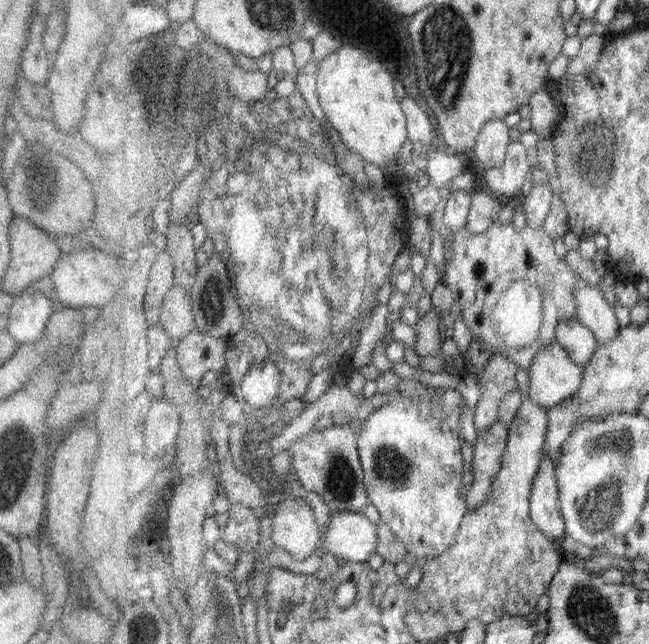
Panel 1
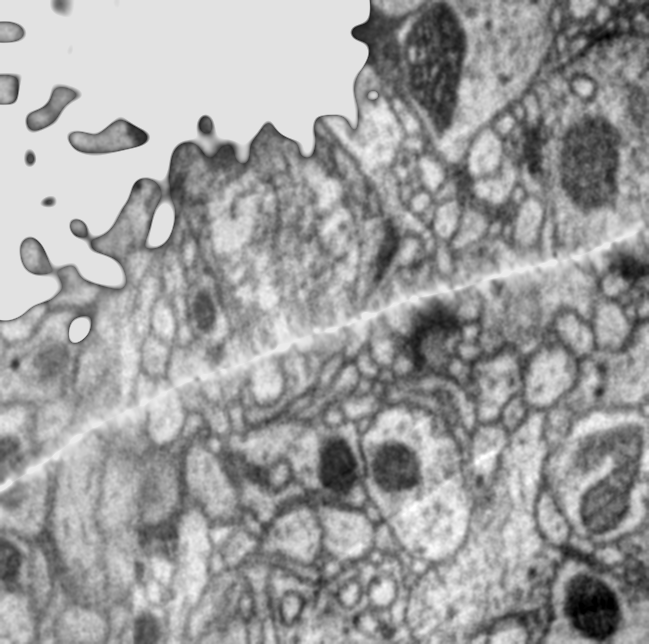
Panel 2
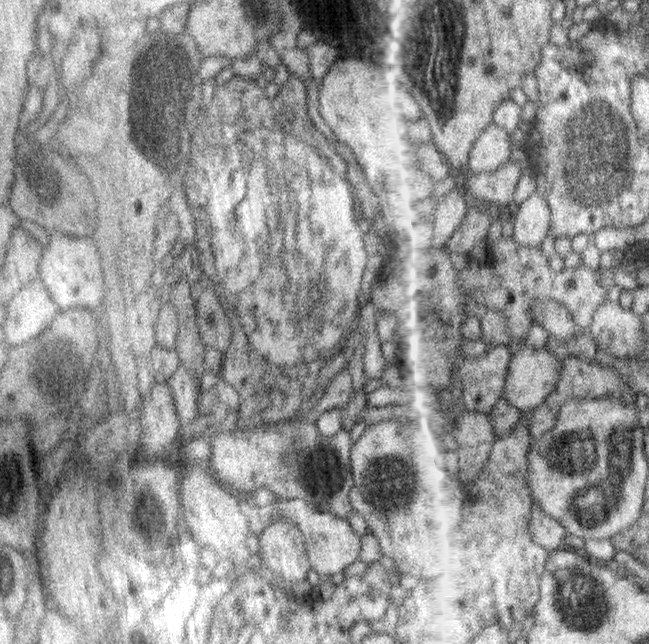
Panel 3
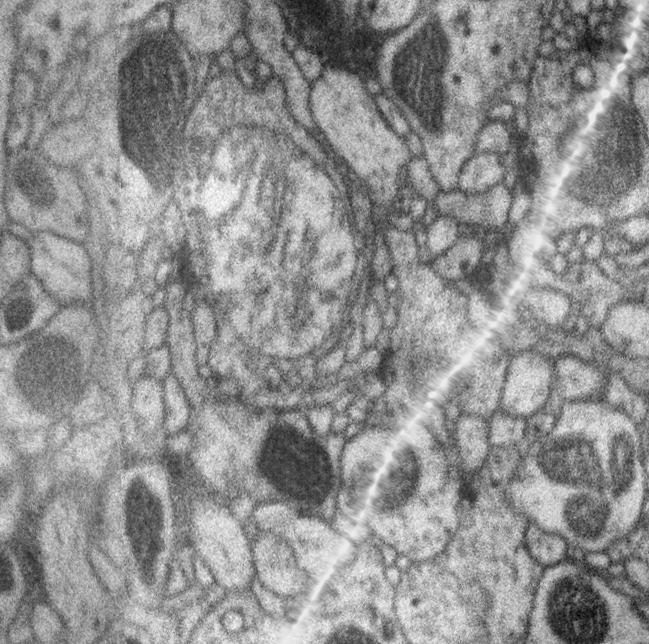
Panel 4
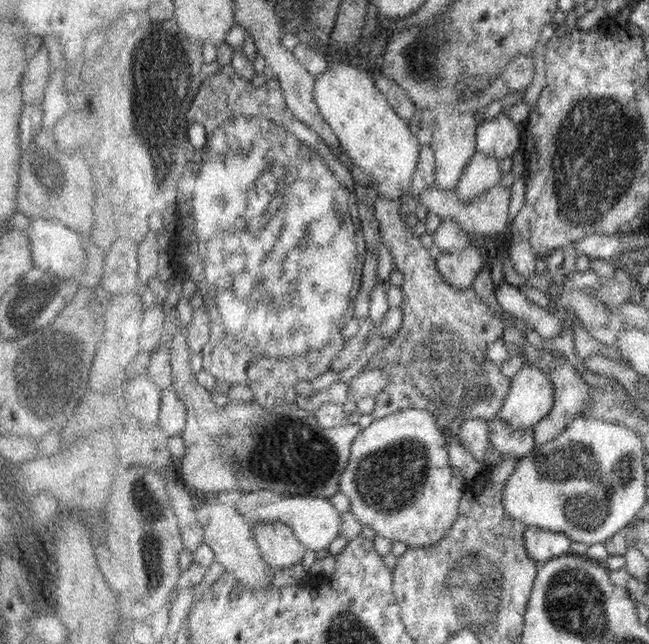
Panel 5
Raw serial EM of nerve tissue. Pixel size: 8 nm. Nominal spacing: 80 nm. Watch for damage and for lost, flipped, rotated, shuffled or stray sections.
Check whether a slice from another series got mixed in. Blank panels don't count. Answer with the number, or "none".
none

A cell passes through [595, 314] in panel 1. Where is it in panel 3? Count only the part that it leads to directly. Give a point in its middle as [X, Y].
[617, 328]

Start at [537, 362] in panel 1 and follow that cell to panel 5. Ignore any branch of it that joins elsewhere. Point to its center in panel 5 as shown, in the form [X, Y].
[531, 397]

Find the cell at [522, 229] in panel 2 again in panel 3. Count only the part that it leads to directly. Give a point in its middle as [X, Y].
[532, 222]

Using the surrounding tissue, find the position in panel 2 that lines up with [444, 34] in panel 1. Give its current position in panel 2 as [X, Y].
[437, 37]

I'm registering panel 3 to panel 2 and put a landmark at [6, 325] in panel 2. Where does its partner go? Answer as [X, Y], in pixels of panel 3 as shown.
[13, 330]

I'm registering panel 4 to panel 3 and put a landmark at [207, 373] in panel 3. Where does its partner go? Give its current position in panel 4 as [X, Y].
[199, 364]

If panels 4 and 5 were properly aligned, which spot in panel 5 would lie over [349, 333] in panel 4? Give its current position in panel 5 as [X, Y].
[358, 328]

